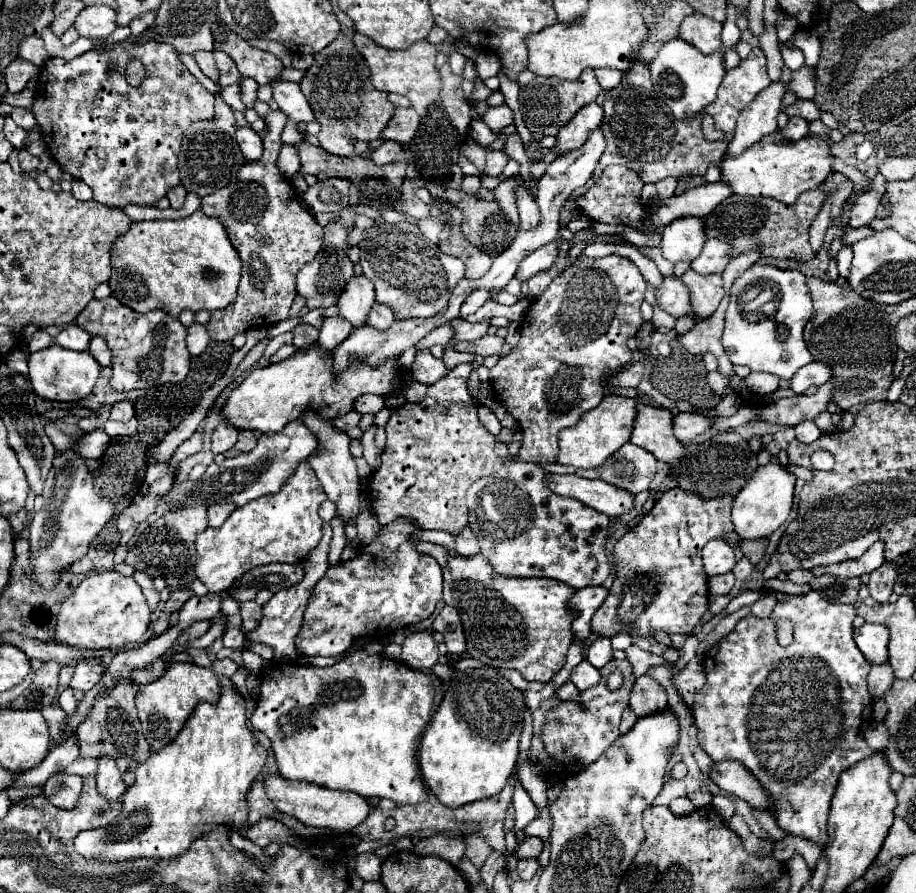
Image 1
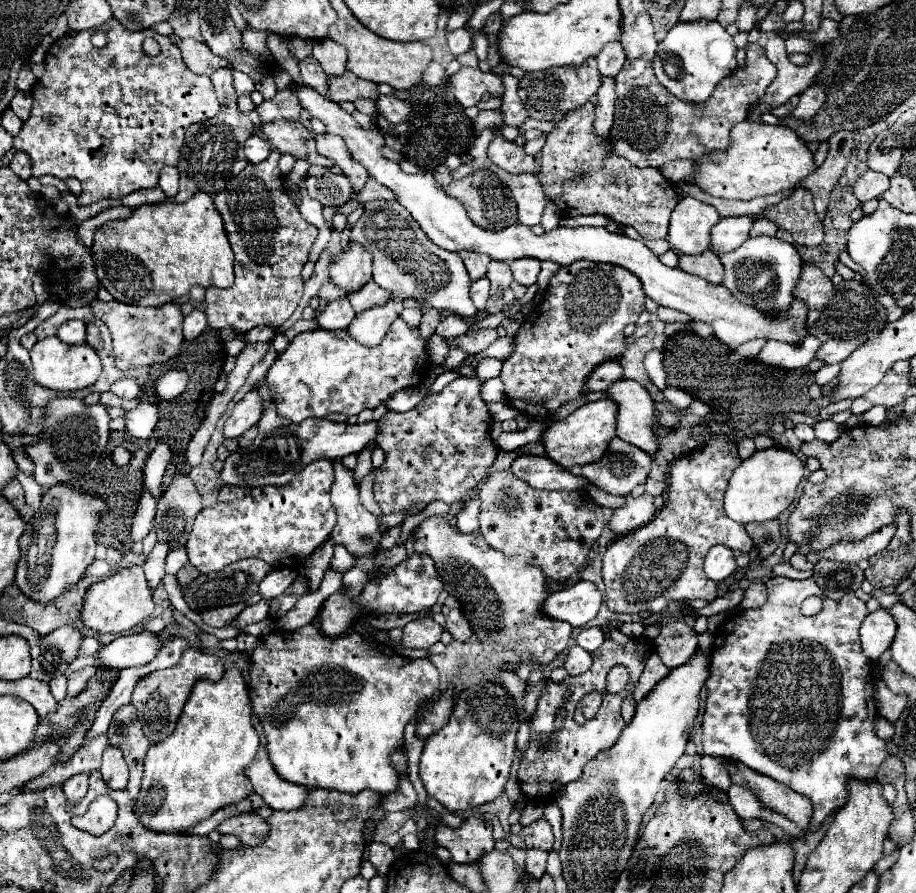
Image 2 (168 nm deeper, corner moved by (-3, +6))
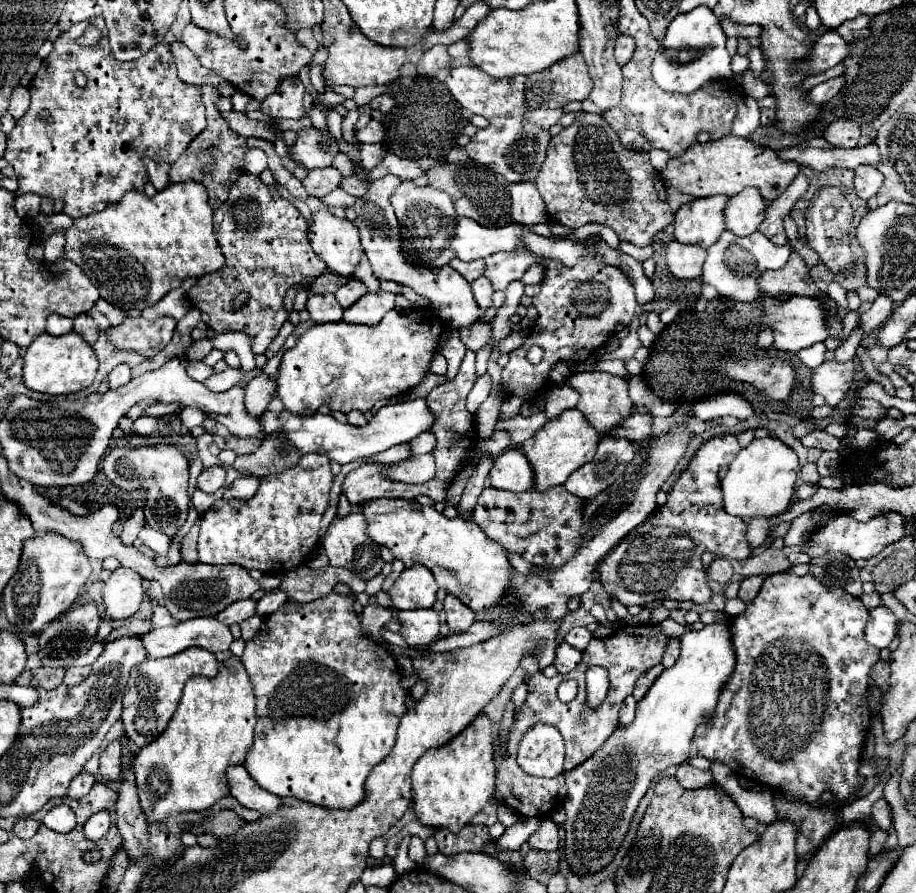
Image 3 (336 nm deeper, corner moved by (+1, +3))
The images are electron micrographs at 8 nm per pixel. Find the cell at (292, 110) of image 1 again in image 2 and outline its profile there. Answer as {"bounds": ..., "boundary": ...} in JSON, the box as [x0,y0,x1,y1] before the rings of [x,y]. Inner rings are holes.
{"bounds":[295,86,807,350],"boundary":[[[295,86],[295,96],[299,98],[299,104],[303,110],[307,110],[313,118],[319,118],[329,134],[337,134],[345,138],[351,156],[361,162],[367,172],[383,186],[391,188],[397,194],[397,202],[405,206],[415,222],[427,232],[427,236],[439,244],[445,250],[451,252],[461,252],[461,250],[471,250],[471,252],[481,252],[487,254],[495,260],[517,260],[517,258],[539,258],[539,260],[551,260],[561,266],[571,264],[575,260],[593,260],[593,262],[609,262],[623,266],[631,270],[641,282],[645,294],[657,302],[659,306],[673,308],[679,312],[685,312],[691,316],[691,320],[701,320],[705,324],[711,324],[715,330],[715,336],[719,342],[723,342],[727,348],[735,350],[743,342],[751,338],[769,338],[769,340],[779,340],[787,344],[795,344],[795,340],[803,340],[807,336],[805,330],[805,316],[807,316],[807,306],[801,300],[795,300],[791,306],[791,320],[767,320],[767,316],[759,314],[755,308],[749,308],[747,304],[735,300],[729,296],[725,286],[715,286],[707,284],[707,280],[701,280],[699,276],[687,274],[680,268],[670,268],[659,261],[659,258],[643,246],[641,240],[631,240],[625,234],[611,234],[605,228],[555,228],[551,232],[545,232],[543,236],[535,236],[529,226],[525,224],[513,224],[511,228],[505,228],[501,232],[487,232],[479,226],[475,226],[465,208],[459,204],[459,200],[443,194],[431,172],[429,170],[419,170],[419,176],[411,176],[401,172],[399,164],[385,158],[381,154],[381,148],[385,146],[385,134],[381,134],[377,128],[375,130],[365,130],[361,128],[351,114],[347,114],[337,102],[331,102],[323,98],[317,90],[311,86]]]}

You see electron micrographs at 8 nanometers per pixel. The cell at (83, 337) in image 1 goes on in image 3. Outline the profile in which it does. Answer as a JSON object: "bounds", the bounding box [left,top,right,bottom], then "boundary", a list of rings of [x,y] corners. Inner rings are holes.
{"bounds":[47,315,73,335],"boundary":[[[49,315],[47,317],[47,333],[51,335],[67,335],[73,329],[73,319],[61,317],[61,315]]]}

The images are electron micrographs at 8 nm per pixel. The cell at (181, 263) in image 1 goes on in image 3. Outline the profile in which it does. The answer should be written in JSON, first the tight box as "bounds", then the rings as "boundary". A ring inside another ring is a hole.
{"bounds":[65,181,225,311],"boundary":[[[197,181],[169,183],[167,189],[157,191],[153,197],[147,197],[143,191],[129,191],[119,203],[79,217],[65,229],[65,257],[83,269],[107,303],[123,311],[141,311],[155,305],[171,289],[177,289],[185,277],[203,277],[223,267],[225,259],[213,235],[213,211],[207,199],[205,187]]]}

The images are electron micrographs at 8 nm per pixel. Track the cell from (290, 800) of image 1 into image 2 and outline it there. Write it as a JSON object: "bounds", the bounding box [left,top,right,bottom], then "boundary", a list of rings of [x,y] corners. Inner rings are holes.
{"bounds":[247,713,311,810],"boundary":[[[254,713],[251,715],[251,723],[259,733],[261,743],[259,752],[257,752],[255,760],[253,760],[253,764],[247,768],[247,776],[251,778],[253,790],[255,790],[255,792],[257,792],[257,794],[259,794],[259,796],[261,796],[273,810],[297,810],[297,808],[301,808],[303,802],[307,800],[311,788],[307,788],[307,786],[299,786],[299,784],[293,784],[293,782],[287,782],[287,780],[283,780],[283,778],[275,772],[275,768],[273,768],[269,756],[267,756],[266,738],[261,722]]]}

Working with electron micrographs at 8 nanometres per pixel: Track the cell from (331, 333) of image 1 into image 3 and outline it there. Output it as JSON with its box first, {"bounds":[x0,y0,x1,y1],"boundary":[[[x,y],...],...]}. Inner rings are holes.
{"bounds":[307,291,343,323],"boundary":[[[307,291],[307,307],[309,311],[309,317],[315,321],[315,323],[335,323],[335,321],[341,321],[341,315],[343,315],[343,309],[339,307],[337,299],[333,293],[313,293],[313,291]]]}

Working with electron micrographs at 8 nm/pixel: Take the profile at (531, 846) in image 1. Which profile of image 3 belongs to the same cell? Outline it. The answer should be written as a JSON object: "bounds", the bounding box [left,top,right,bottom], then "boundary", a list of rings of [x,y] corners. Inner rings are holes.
{"bounds":[529,819,559,851],"boundary":[[[543,819],[539,829],[529,837],[529,845],[531,845],[531,849],[541,849],[541,851],[559,849],[557,825],[551,819]]]}

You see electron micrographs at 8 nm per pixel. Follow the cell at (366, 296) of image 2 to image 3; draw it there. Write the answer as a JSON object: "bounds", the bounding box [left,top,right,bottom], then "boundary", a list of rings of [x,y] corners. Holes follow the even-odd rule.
{"bounds":[335,279,367,309],"boundary":[[[347,279],[347,283],[341,285],[341,287],[335,291],[335,297],[337,297],[339,305],[341,305],[343,309],[347,309],[347,307],[351,307],[351,303],[355,303],[355,299],[359,299],[359,295],[365,295],[365,293],[367,293],[367,289],[365,289],[365,285],[363,285],[361,281],[357,281],[357,279]]]}

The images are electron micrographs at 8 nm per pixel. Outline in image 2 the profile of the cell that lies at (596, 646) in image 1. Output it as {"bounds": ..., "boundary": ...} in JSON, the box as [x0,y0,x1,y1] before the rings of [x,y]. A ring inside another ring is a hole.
{"bounds":[577,628,605,652],"boundary":[[[585,628],[579,636],[577,636],[577,644],[581,648],[585,648],[587,652],[595,652],[601,644],[605,642],[605,634],[601,628]]]}

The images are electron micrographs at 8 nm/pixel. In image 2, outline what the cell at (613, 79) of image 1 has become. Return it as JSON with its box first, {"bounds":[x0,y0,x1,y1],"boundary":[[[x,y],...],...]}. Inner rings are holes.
{"bounds":[597,42,625,76],"boundary":[[[619,42],[607,44],[607,48],[603,48],[603,52],[599,52],[597,56],[597,64],[603,76],[617,76],[625,64],[623,46]]]}

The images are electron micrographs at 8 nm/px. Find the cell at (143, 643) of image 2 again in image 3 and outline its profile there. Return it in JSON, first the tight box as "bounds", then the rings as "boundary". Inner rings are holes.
{"bounds":[143,617,231,659],"boundary":[[[199,617],[171,627],[151,629],[143,635],[143,645],[151,659],[171,657],[189,647],[203,647],[211,653],[227,651],[231,641],[229,627],[213,617]]]}

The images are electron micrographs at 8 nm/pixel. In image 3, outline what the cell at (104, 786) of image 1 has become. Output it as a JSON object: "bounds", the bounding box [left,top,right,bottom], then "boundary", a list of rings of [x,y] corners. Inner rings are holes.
{"bounds":[99,741,121,783],"boundary":[[[113,741],[101,753],[99,775],[103,777],[103,781],[113,783],[113,781],[117,781],[119,773],[121,773],[121,741]]]}

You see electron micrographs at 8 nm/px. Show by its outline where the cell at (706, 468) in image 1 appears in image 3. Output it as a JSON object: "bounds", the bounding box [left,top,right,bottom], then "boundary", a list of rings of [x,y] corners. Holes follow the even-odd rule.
{"bounds":[563,373,633,433],"boundary":[[[575,373],[569,375],[563,385],[575,389],[579,393],[579,403],[577,409],[585,415],[585,419],[595,427],[597,433],[609,433],[613,427],[621,425],[625,417],[633,413],[633,401],[629,399],[627,393],[627,381],[623,377],[615,377],[609,373]]]}

